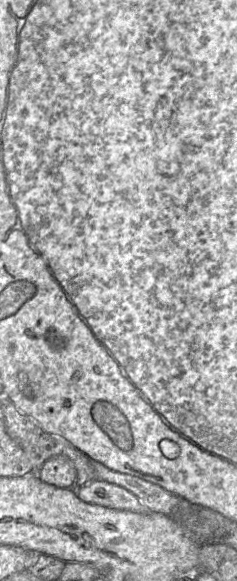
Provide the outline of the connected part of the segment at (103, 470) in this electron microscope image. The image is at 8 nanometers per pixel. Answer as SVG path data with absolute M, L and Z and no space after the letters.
M90 460L90 463L94 469L95 480L107 481L127 489L134 494L151 512L170 515L172 509L178 504L179 498L182 498L165 490L155 483L151 483L150 481L144 480L137 476L114 471L96 460Z

